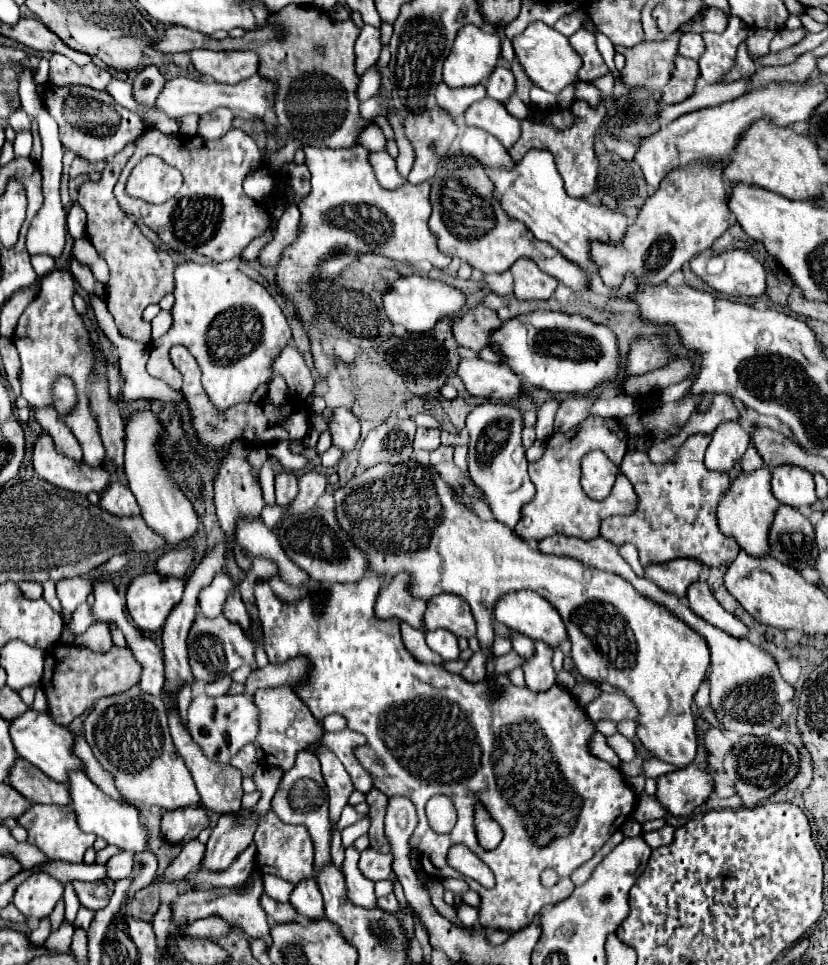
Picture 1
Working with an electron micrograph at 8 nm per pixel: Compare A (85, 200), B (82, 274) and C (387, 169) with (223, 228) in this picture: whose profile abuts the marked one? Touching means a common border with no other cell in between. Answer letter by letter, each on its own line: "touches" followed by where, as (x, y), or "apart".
A: touches (114, 187)
B: apart
C: apart

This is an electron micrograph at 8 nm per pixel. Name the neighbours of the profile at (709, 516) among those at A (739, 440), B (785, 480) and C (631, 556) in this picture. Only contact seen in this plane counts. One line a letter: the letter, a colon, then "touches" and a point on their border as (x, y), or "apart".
A: touches (704, 459)
B: apart
C: touches (637, 551)

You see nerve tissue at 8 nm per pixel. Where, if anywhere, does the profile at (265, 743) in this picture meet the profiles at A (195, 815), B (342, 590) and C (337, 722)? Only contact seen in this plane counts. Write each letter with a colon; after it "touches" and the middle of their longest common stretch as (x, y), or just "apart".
A: apart
B: touches (305, 704)
C: touches (322, 725)

